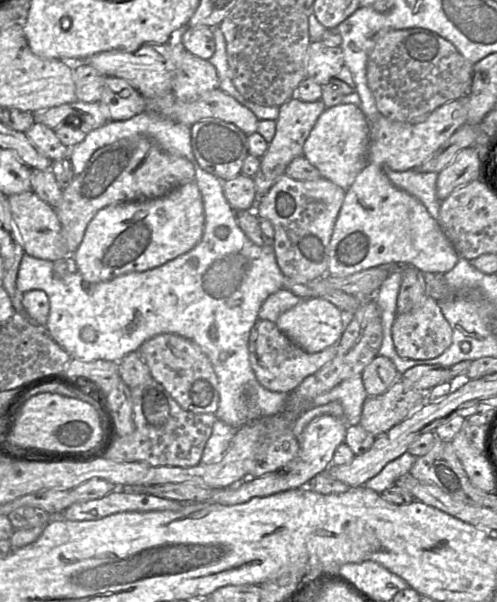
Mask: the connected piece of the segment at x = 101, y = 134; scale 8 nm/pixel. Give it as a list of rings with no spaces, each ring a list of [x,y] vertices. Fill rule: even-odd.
[[[143,112],[125,121],[108,121],[103,126],[87,133],[82,142],[70,148],[68,158],[75,176],[81,174],[96,150],[135,135],[147,136],[163,151],[184,157],[193,164],[195,182],[202,195],[205,213],[201,241],[189,252],[159,267],[144,272],[128,273],[100,283],[85,281],[79,272],[63,279],[55,278],[54,262],[24,253],[17,276],[18,290],[21,293],[43,290],[47,294],[50,310],[45,331],[70,355],[71,359],[83,362],[96,360],[120,362],[129,353],[138,352],[139,347],[152,337],[164,333],[176,334],[195,342],[213,366],[218,379],[219,391],[219,405],[215,413],[217,419],[239,429],[258,418],[281,414],[285,409],[289,393],[270,391],[257,381],[249,362],[248,341],[250,332],[258,319],[276,323],[282,313],[298,305],[302,299],[284,289],[285,276],[277,264],[273,245],[257,246],[245,235],[236,222],[236,212],[224,195],[223,182],[198,165],[193,154],[190,126],[153,112]],[[220,226],[229,229],[226,239],[219,239],[215,234]],[[87,326],[96,331],[97,337],[94,342],[87,343],[81,339],[81,331]]]

